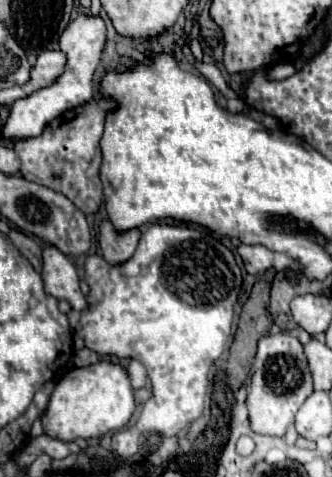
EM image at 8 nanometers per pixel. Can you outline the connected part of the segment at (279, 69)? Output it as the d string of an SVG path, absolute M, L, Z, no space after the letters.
M277 64L273 68L269 68L267 72L267 80L285 80L287 76L293 76L297 70L291 64Z

